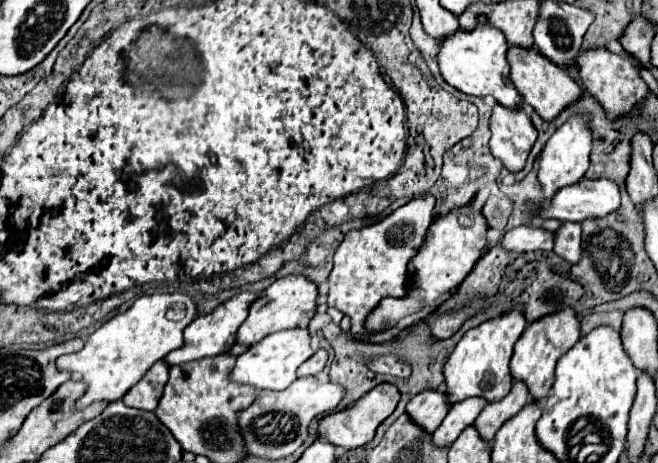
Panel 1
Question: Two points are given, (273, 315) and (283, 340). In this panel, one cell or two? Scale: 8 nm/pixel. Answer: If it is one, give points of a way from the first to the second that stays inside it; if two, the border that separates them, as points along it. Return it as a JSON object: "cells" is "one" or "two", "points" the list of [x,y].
{"cells":"two","points":[[249,346],[255,345],[258,341],[262,341],[268,335],[278,331],[294,327],[307,328]]}

